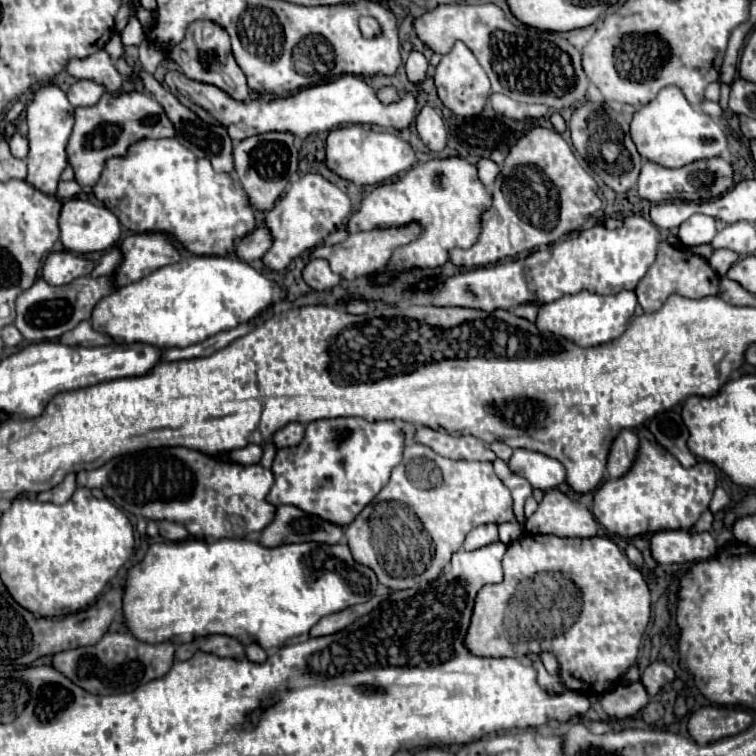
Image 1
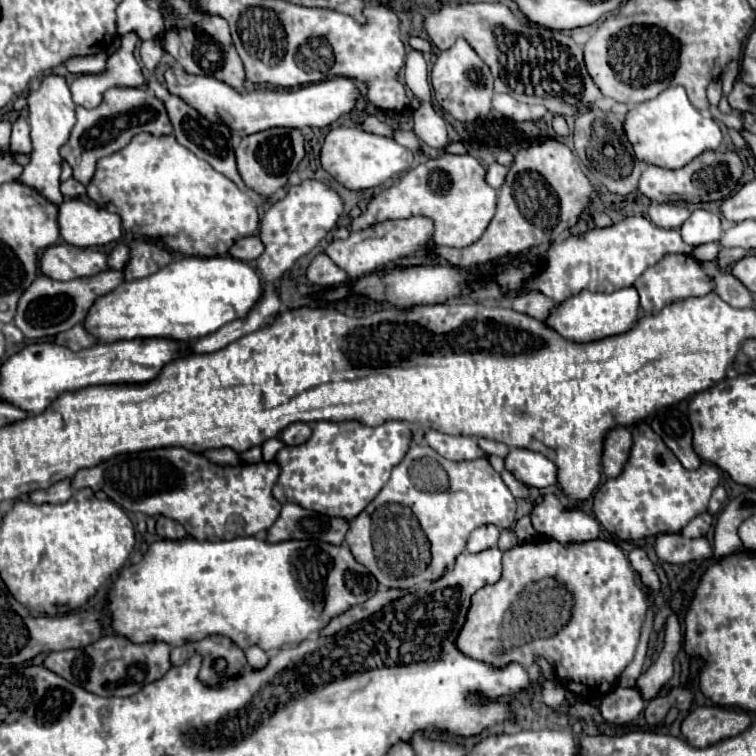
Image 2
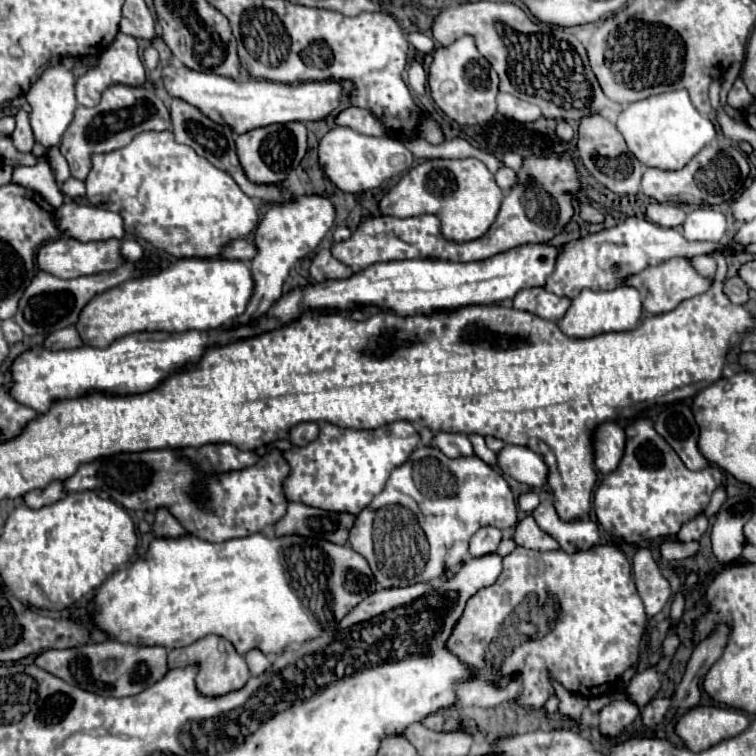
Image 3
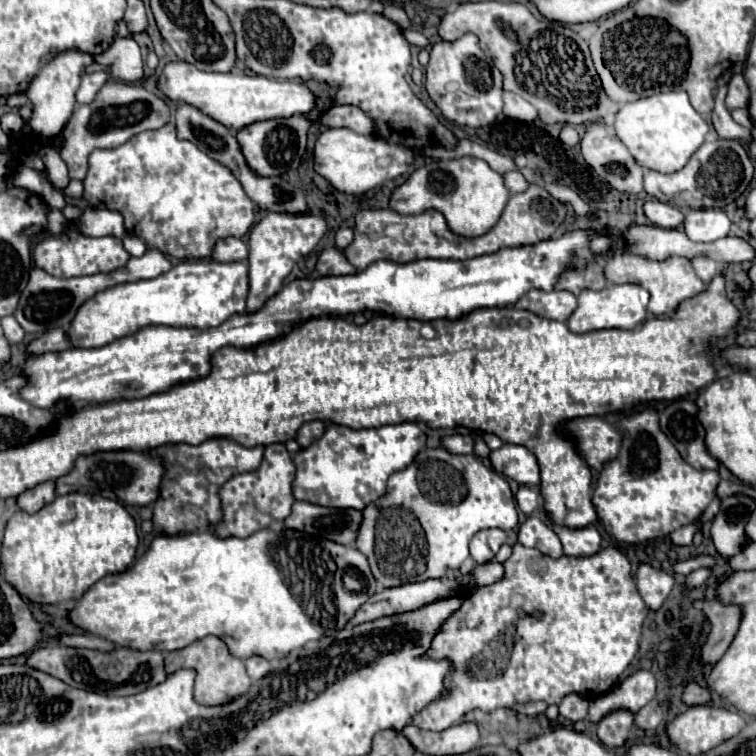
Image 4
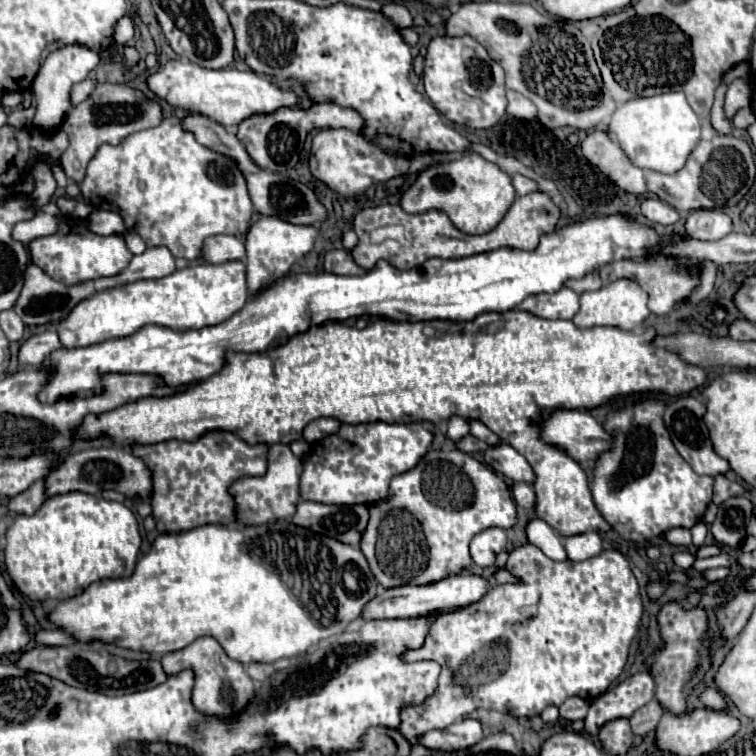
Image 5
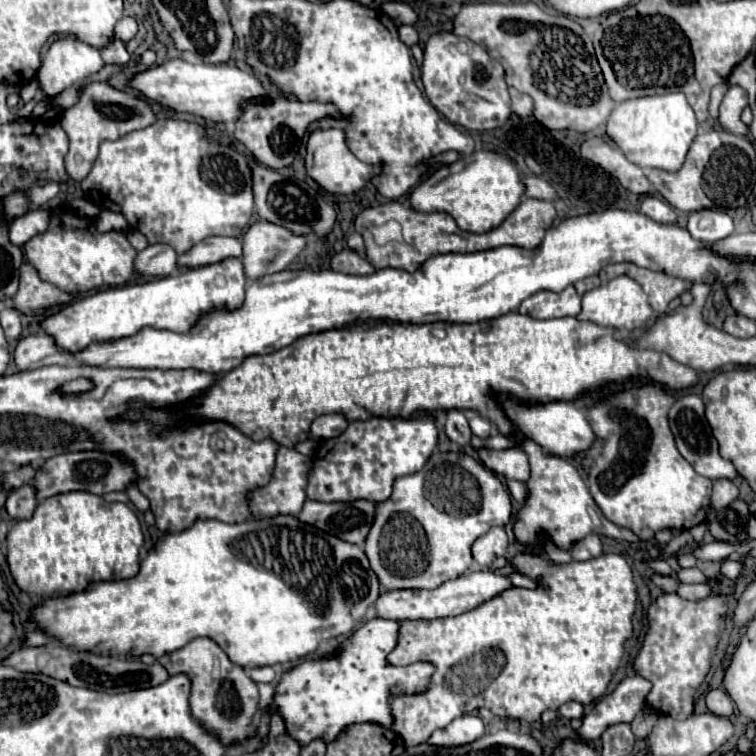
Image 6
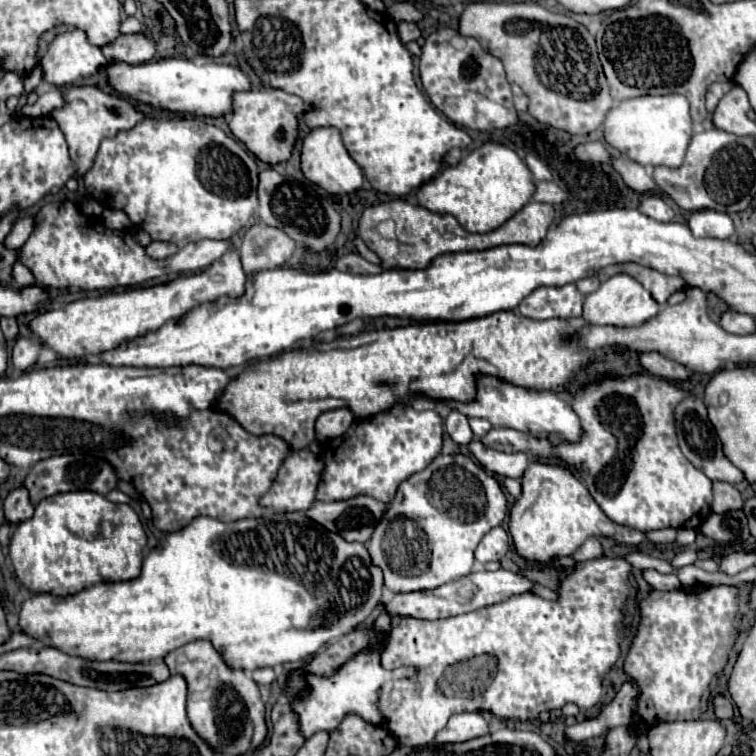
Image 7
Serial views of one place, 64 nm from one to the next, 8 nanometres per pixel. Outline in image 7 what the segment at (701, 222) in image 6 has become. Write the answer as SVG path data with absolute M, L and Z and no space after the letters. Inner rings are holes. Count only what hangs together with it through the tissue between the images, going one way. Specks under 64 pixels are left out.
M698 210L692 212L688 218L688 228L694 236L706 236L706 238L718 238L726 240L734 234L732 218L726 212L716 210Z

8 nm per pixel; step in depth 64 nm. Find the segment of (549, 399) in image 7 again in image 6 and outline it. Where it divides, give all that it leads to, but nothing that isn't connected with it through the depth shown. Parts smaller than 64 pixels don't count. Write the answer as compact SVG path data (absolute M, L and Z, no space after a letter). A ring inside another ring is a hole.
M510 400L510 402L504 404L504 408L506 408L508 418L512 418L518 424L522 434L530 436L542 448L548 448L548 452L558 454L562 458L576 458L578 454L588 452L596 442L596 434L592 432L592 426L586 420L586 414L576 404L552 402L548 406L532 406L532 408L528 408L528 406L520 404L520 402Z

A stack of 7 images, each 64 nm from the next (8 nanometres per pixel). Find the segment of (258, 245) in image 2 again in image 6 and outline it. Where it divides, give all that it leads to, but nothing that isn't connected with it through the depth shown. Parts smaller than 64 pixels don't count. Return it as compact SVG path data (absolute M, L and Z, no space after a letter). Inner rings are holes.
M212 236L206 238L204 242L196 244L192 248L192 254L182 254L178 258L180 266L196 268L196 266L208 266L222 262L226 258L240 258L242 256L242 244L238 238L228 238L228 236Z

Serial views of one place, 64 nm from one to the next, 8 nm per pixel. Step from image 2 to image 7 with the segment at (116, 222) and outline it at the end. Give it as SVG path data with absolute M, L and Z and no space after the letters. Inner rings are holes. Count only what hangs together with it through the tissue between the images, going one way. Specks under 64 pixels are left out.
M104 210L102 218L104 218L104 226L110 230L126 230L132 226L128 216L120 210Z

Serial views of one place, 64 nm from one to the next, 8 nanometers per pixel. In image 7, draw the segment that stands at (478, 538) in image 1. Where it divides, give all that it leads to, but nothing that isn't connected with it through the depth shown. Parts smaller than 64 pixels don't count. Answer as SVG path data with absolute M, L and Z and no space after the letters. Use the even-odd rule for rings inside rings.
M502 526L492 528L476 548L476 560L486 564L492 560L502 560L508 552L508 534Z

